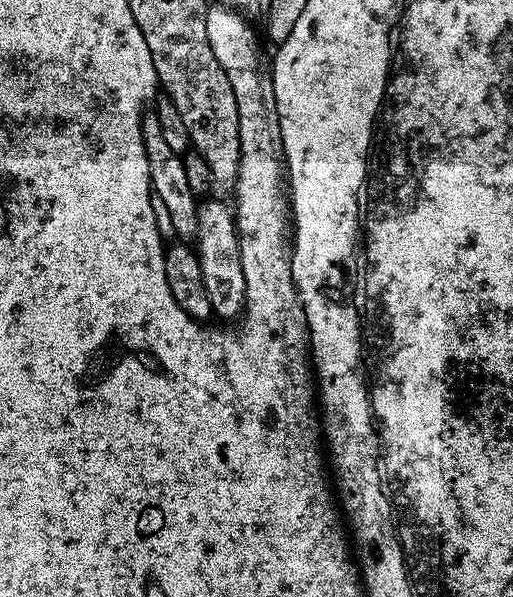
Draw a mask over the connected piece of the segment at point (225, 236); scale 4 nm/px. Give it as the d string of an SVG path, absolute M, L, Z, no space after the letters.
M204 198L198 204L198 230L194 241L200 257L202 278L206 282L206 294L210 294L210 306L215 319L220 322L243 317L246 311L246 274L240 257L240 233L236 230L236 218L231 207L220 200Z

